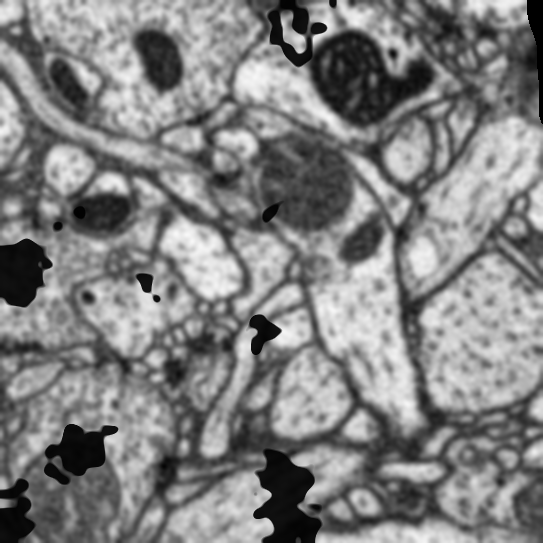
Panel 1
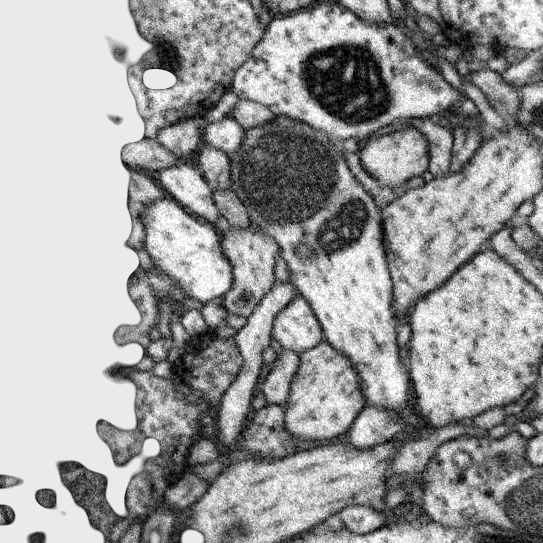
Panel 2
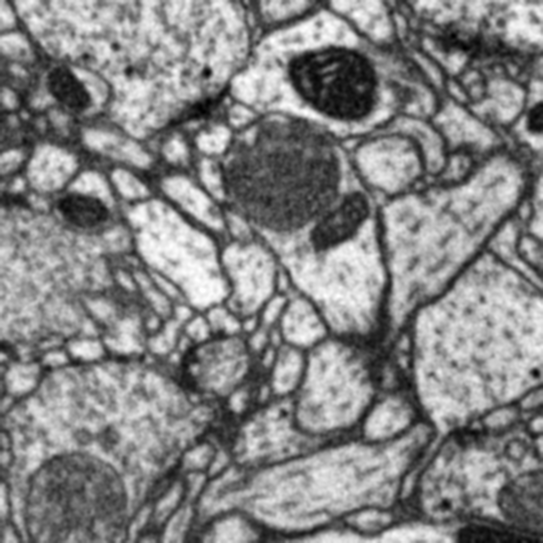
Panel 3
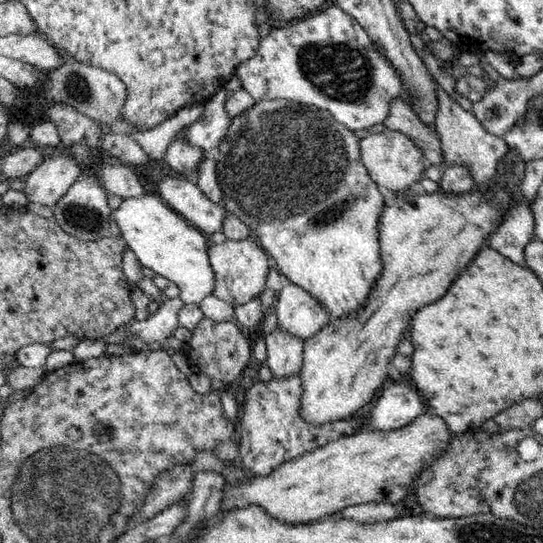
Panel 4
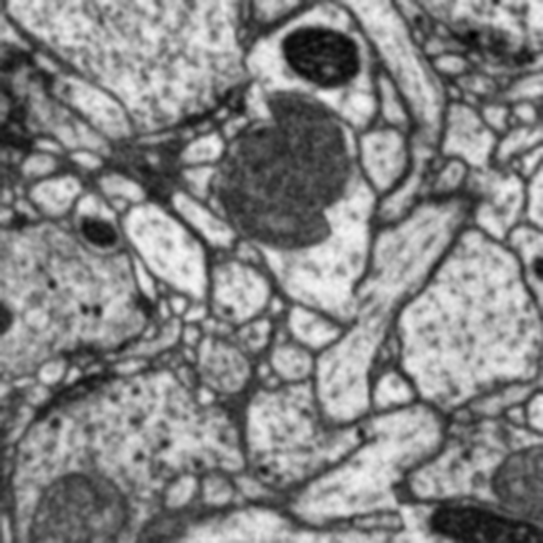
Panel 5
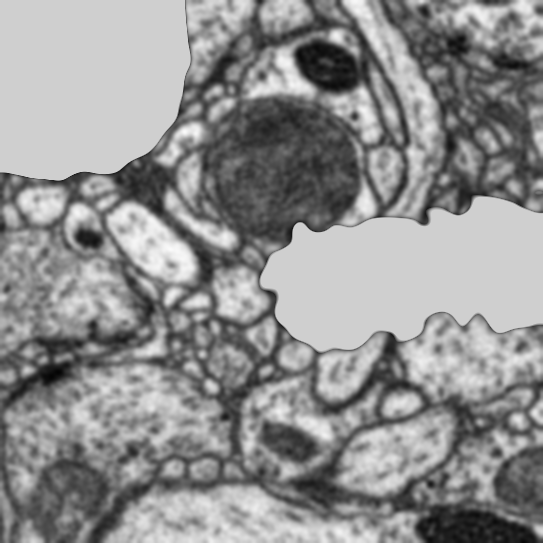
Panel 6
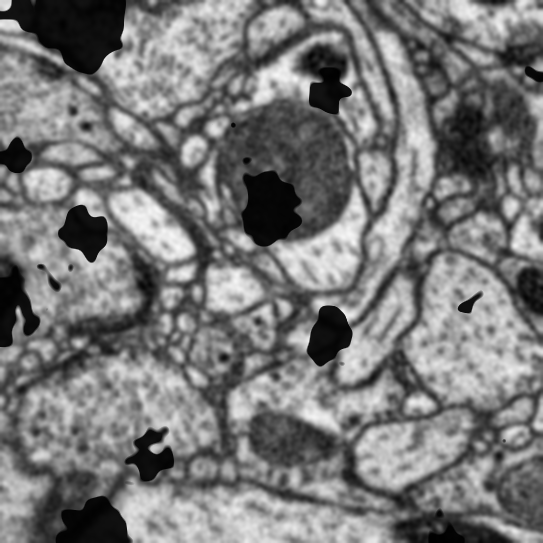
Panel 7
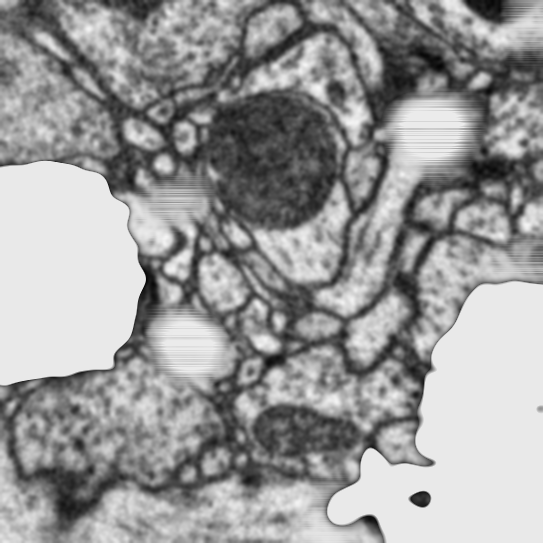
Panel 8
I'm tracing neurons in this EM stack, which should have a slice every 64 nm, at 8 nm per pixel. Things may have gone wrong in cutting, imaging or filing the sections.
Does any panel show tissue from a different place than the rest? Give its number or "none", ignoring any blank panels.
none

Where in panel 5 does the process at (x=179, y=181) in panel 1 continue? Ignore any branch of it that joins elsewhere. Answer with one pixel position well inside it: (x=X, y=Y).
(x=220, y=234)

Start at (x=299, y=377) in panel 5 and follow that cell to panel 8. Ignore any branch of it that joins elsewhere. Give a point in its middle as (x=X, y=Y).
(x=318, y=326)

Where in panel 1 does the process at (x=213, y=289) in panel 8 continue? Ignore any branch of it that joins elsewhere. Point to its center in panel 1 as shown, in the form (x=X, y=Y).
(x=268, y=258)

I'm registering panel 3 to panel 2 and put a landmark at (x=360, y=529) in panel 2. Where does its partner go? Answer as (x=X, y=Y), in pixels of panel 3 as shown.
(x=365, y=533)

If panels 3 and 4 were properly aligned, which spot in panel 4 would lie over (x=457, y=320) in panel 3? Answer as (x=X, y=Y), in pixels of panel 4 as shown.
(x=462, y=317)

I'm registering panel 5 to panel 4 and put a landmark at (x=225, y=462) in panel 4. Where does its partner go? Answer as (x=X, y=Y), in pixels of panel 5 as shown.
(x=230, y=470)

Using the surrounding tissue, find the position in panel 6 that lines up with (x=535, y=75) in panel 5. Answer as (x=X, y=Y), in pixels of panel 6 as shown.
(x=526, y=83)

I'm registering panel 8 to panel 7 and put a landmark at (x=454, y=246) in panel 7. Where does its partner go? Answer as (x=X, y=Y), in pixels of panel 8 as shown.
(x=458, y=229)

